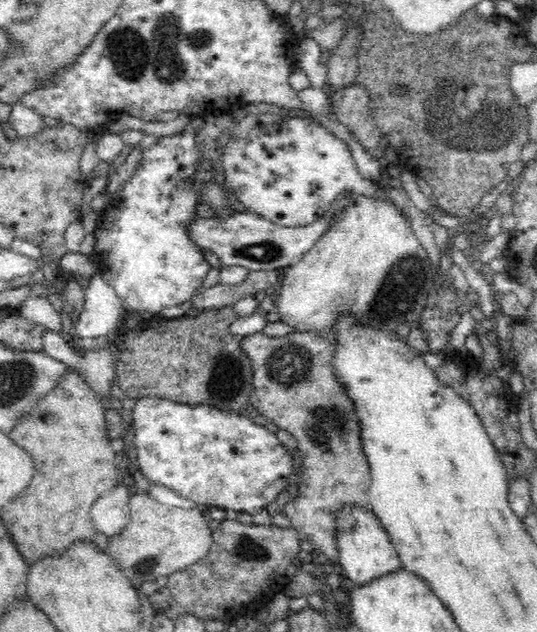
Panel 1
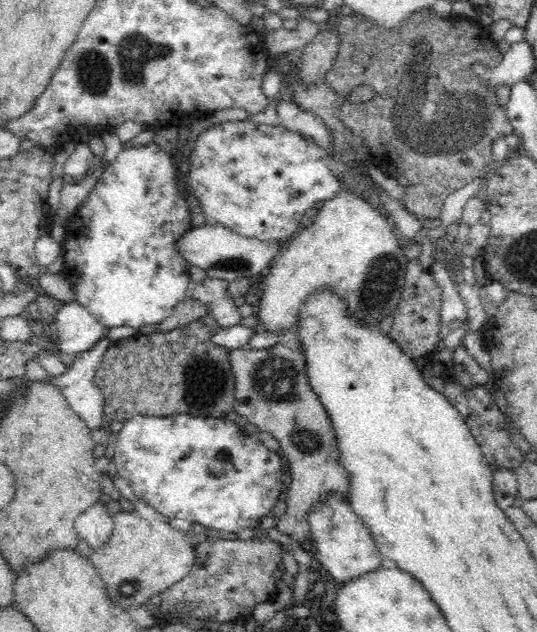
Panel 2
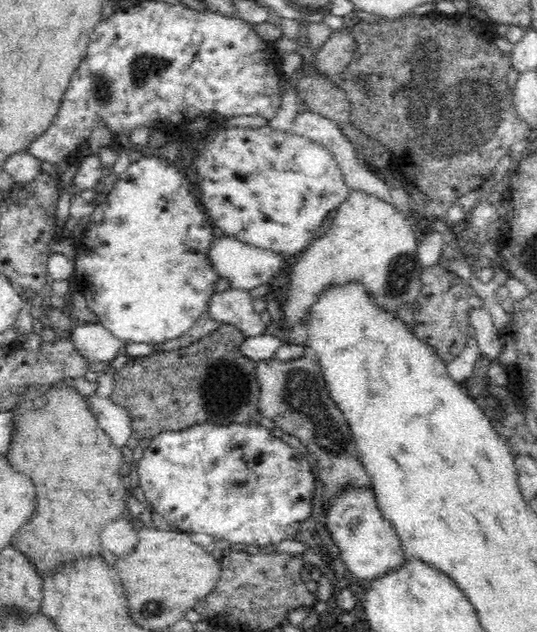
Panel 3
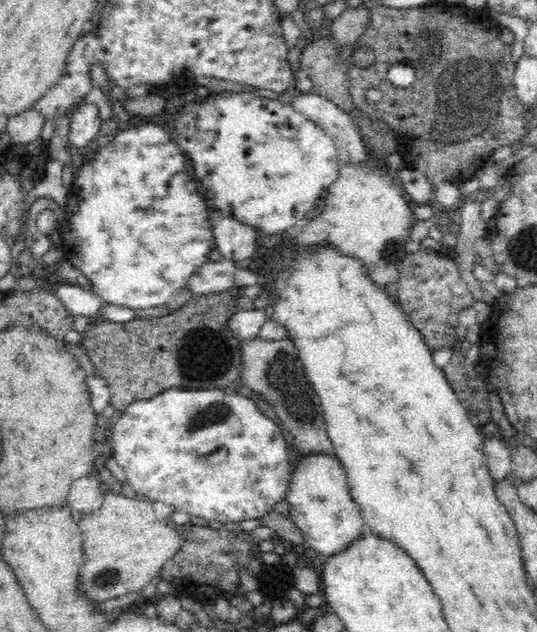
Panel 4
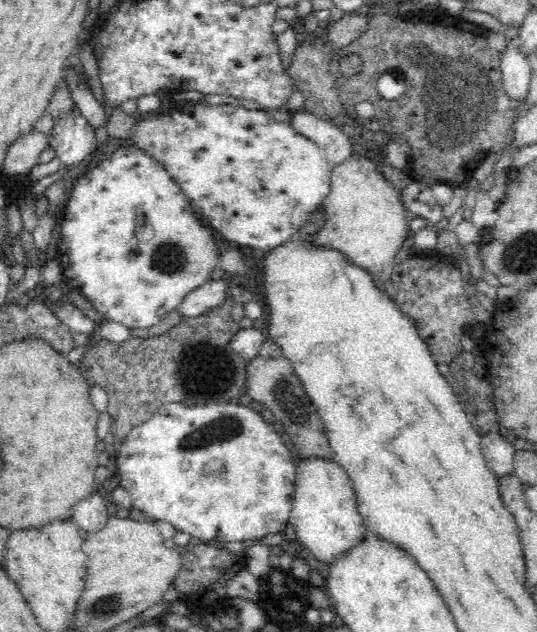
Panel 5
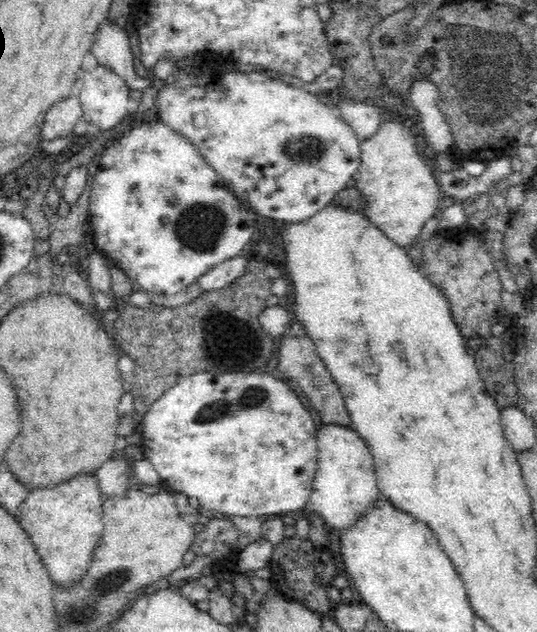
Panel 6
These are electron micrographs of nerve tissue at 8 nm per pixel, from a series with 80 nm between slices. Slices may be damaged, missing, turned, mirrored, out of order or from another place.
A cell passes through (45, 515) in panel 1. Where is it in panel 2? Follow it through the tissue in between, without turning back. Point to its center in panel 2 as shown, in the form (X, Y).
(50, 450)

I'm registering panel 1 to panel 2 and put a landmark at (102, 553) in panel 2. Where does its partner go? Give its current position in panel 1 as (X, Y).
(115, 536)

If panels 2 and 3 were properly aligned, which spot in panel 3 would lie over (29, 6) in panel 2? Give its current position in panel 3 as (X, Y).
(34, 25)

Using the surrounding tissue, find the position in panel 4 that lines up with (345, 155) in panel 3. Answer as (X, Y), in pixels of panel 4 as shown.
(342, 136)

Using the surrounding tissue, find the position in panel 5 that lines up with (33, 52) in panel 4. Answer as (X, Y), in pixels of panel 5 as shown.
(22, 76)

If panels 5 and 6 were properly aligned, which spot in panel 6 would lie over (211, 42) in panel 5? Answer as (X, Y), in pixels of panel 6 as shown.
(248, 15)

